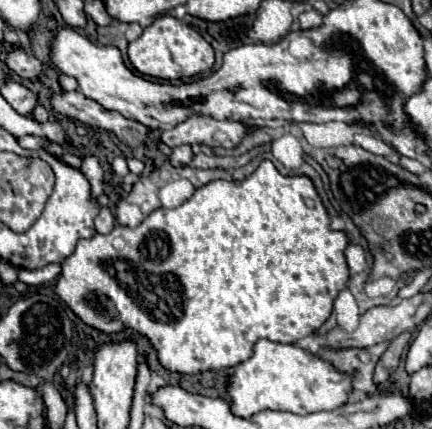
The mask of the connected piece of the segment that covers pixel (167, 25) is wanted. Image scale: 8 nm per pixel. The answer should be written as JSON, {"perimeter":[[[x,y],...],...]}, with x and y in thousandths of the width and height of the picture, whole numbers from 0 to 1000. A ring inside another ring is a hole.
{"perimeter":[[[366,37],[356,56],[347,56],[329,84],[296,103],[296,135],[306,154],[333,172],[366,186],[426,186],[458,172],[477,172],[495,154],[495,117],[491,107],[435,56],[398,42],[398,37]]]}

